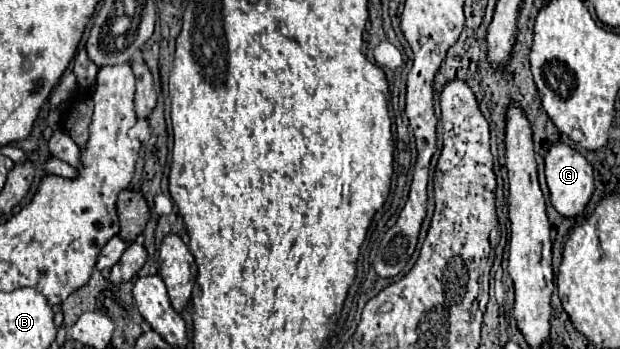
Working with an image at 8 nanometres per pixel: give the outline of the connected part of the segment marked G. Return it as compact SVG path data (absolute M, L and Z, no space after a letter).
M554 143L546 155L546 183L550 189L550 201L554 205L554 209L562 215L562 217L576 217L580 215L594 191L594 171L592 165L572 147L564 145L564 143Z

